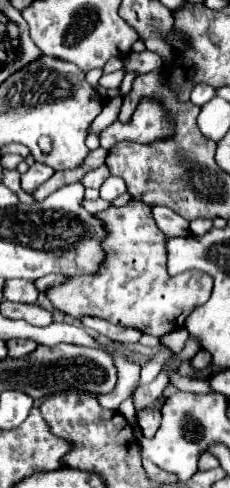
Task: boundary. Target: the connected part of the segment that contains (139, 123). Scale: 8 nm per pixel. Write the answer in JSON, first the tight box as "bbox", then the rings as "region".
{"bbox":[100,96,172,150],"region":[[[149,96],[142,98],[130,124],[120,124],[120,120],[116,120],[108,128],[104,128],[100,134],[100,144],[102,148],[110,150],[114,144],[124,140],[152,142],[166,138],[170,132],[172,124],[166,118],[162,100]]]}

